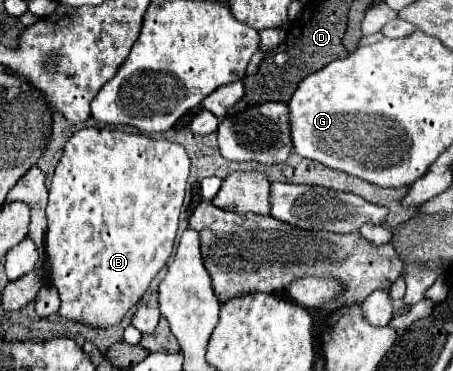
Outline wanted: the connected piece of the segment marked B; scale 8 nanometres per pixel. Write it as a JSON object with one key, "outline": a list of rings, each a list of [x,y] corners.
{"outline":[[[82,128],[64,146],[48,188],[48,230],[44,238],[50,260],[50,282],[60,292],[60,314],[68,320],[94,328],[118,324],[138,304],[158,270],[166,264],[182,210],[190,158],[176,142],[154,140],[146,134],[120,132],[110,128]]]}

